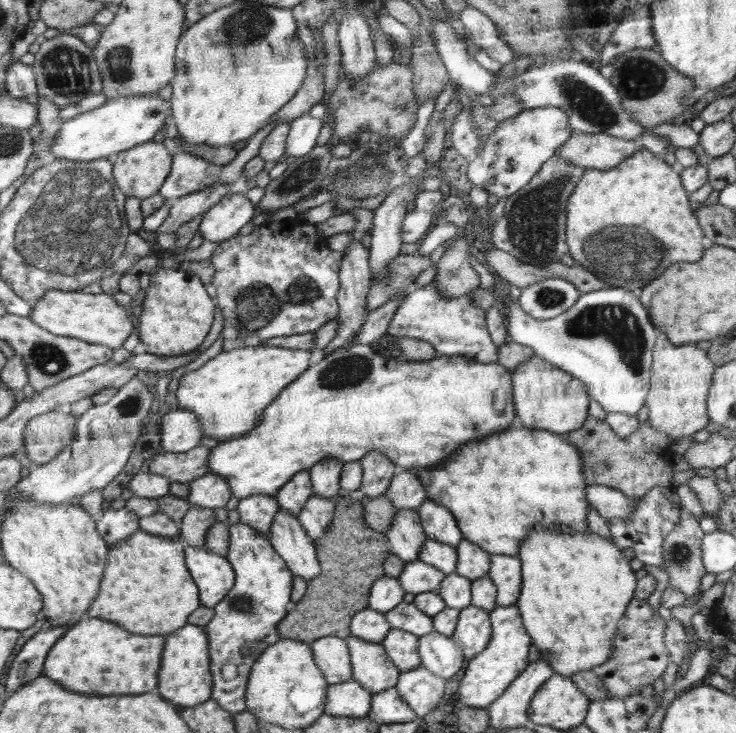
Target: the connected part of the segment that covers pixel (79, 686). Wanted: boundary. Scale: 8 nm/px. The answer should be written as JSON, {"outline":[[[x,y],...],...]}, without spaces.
{"outline":[[[82,620],[52,646],[43,664],[43,675],[84,694],[108,696],[155,692],[160,683],[165,638],[130,634],[108,620]]]}

